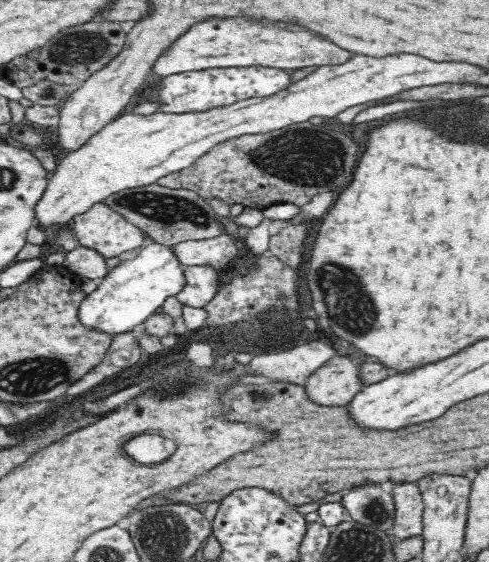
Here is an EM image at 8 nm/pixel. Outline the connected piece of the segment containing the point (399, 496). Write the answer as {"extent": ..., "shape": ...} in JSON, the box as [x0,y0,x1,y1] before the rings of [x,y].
{"extent":[389,482,424,539],"shape":[[[416,482],[393,483],[392,496],[396,514],[393,527],[389,530],[393,538],[408,539],[421,535],[423,531],[424,502]]]}

